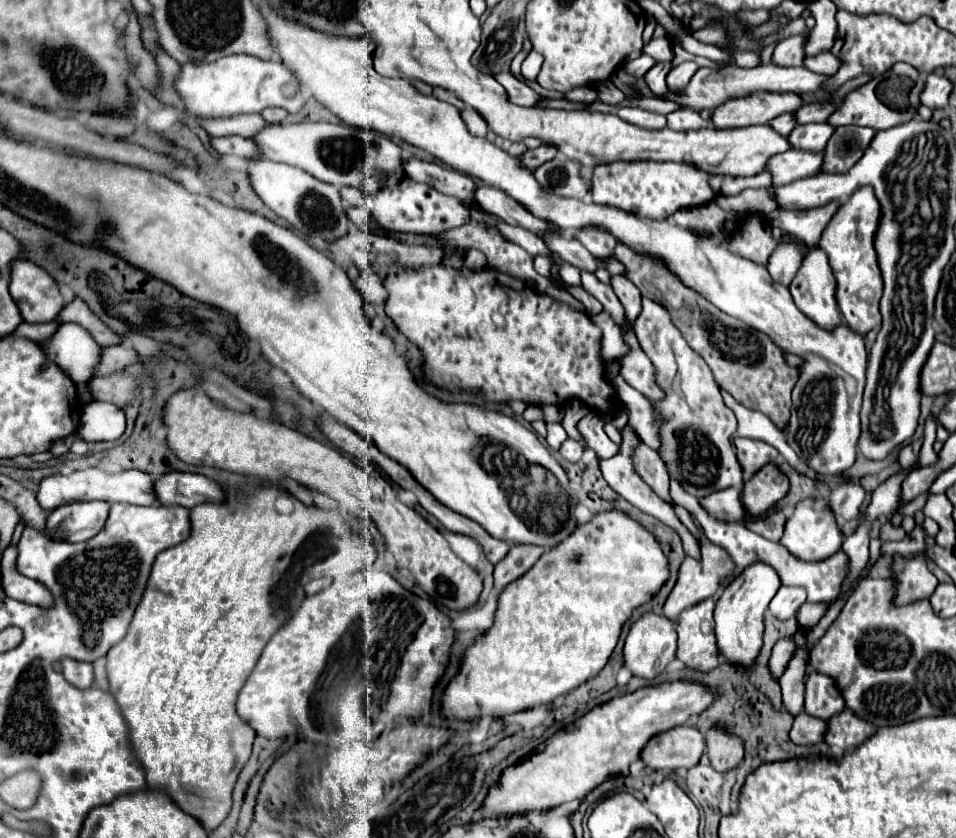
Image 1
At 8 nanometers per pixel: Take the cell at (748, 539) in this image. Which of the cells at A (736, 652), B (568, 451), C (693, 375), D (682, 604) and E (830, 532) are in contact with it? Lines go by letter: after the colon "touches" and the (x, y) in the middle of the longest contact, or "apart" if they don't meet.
A: touches (757, 563)
B: apart
C: touches (684, 488)
D: touches (725, 554)
E: touches (801, 559)

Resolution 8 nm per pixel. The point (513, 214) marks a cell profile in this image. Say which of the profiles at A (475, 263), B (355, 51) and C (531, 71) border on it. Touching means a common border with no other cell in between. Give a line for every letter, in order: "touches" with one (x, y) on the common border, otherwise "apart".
A: apart
B: touches (517, 202)
C: apart

